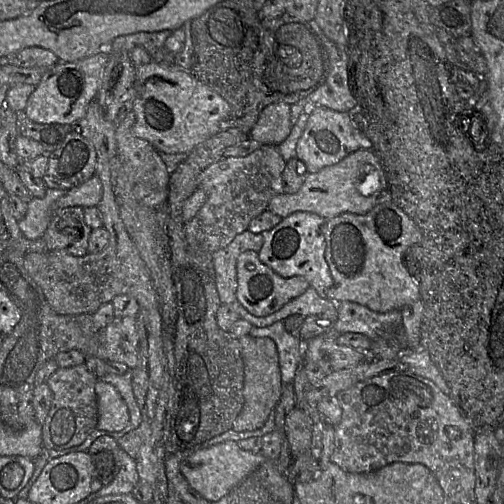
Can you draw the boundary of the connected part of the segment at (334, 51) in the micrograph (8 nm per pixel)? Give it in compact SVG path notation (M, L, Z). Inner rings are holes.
M314 19L309 25L328 51L330 73L325 84L304 98L305 101L338 112L354 111L358 107L358 101L349 86L347 50L340 50L329 40Z

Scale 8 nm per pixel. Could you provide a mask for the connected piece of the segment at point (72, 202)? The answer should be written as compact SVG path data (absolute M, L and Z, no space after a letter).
M94 174L83 184L69 189L66 194L57 199L51 206L51 217L67 207L96 207L101 201L103 187L99 177Z

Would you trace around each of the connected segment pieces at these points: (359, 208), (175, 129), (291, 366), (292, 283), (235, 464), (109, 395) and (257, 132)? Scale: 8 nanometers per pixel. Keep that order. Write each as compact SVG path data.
M358 150L337 164L326 166L317 173L308 173L298 192L278 193L267 209L282 218L295 212L311 212L329 220L346 212L366 214L376 205L390 201L388 180L380 158L372 150Z
M150 62L135 68L132 133L148 141L159 153L190 153L226 127L230 105L214 90L177 65Z
M283 321L269 326L254 327L250 330L253 337L269 337L278 349L279 368L283 384L293 384L296 372L303 360L304 341L298 334L286 330Z
M245 251L237 259L237 299L254 316L268 316L290 300L302 295L309 287L303 276L282 277L262 263L256 251Z
M228 440L212 447L200 449L188 455L180 465L182 475L189 485L207 501L215 502L231 493L266 458L241 448L237 442Z
M98 380L95 392L98 405L97 429L109 432L125 429L129 424L130 416L119 392L112 385Z
M274 103L266 106L250 130L249 137L261 144L281 144L292 129L291 106L287 103Z

